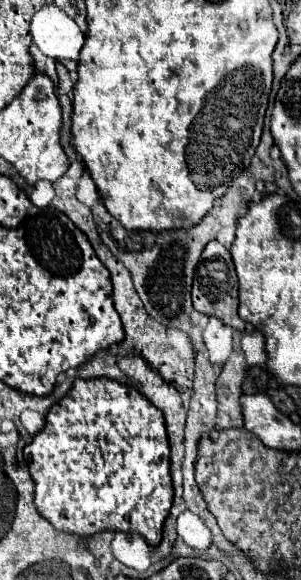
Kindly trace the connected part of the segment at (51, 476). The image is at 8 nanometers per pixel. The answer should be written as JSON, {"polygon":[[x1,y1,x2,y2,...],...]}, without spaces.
{"polygon":[[96,378,96,380,76,380,72,390,58,400,46,414,46,424,44,428,32,438,30,444,26,444,24,448,24,458,30,466,30,474,34,478,36,484,36,494,34,494,34,502,38,512,60,532,70,532,76,536,92,536,96,532,104,532,104,530,112,530,112,532,128,532,128,534,140,534,146,538,146,542,150,546,158,546,160,538,162,538,162,524,170,512,172,506,172,496,174,496,174,488,172,488,172,478,170,478,170,446,168,446,168,436,166,436,166,426,164,426,164,416,162,412,150,404,136,388,126,386,122,382,110,380,110,378]]}

